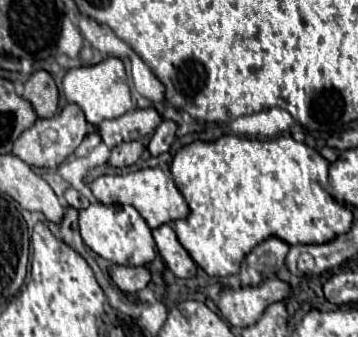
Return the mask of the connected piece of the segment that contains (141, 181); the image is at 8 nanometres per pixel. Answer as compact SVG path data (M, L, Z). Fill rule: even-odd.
M144 168L130 174L116 174L116 176L100 176L88 184L94 198L102 204L130 204L134 206L140 216L148 222L150 228L158 228L158 224L170 224L176 218L184 218L188 214L188 204L184 196L178 192L172 178L168 178L160 168Z

